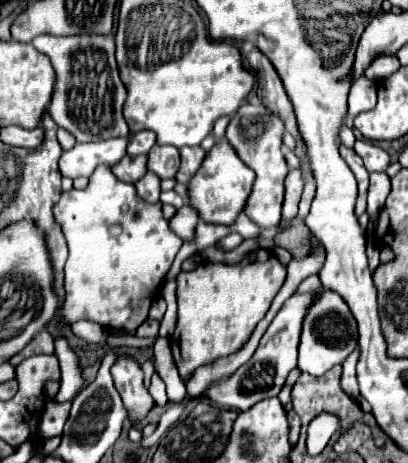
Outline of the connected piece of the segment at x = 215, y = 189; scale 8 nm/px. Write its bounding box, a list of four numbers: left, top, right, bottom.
[188,141,256,225]

